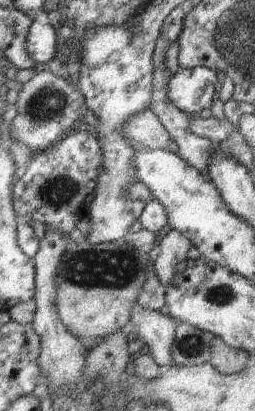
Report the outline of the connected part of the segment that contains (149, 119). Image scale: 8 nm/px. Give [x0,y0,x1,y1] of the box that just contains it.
[127,110,174,150]

